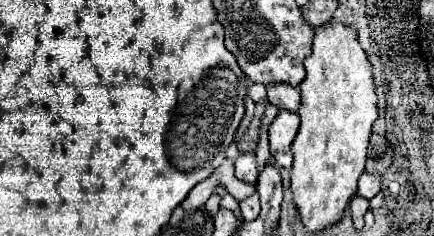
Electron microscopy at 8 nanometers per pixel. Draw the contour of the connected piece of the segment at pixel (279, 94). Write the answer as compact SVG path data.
M268 84L266 86L266 98L270 104L278 106L280 110L296 112L300 106L300 92L298 88L292 88L288 84Z

